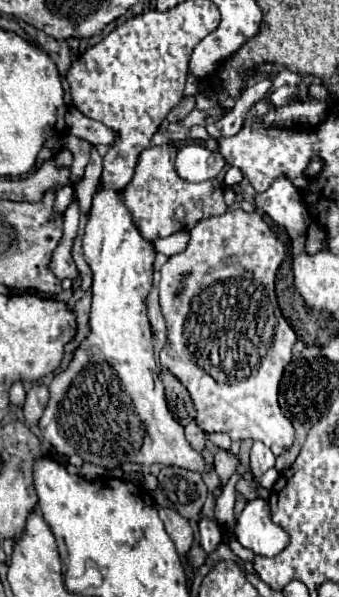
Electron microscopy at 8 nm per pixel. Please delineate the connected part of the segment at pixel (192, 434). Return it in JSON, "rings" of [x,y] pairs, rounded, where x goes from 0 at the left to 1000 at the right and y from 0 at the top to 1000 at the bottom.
{"rings":[[[560,705],[543,719],[549,719],[549,735],[555,735],[560,749],[578,752],[578,755],[602,755],[608,732],[602,732],[602,722],[578,712],[578,705]]]}

